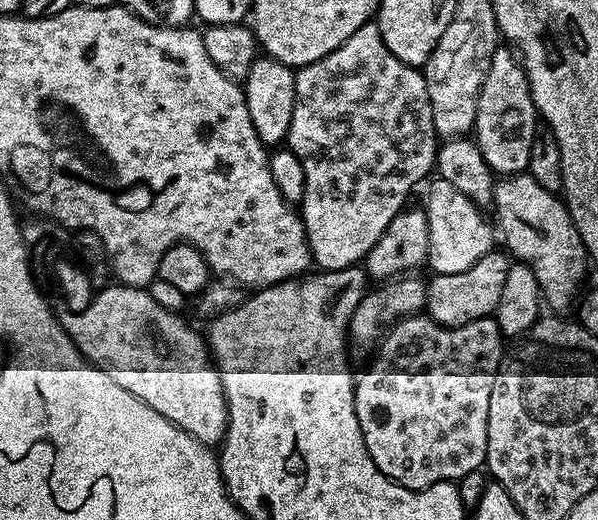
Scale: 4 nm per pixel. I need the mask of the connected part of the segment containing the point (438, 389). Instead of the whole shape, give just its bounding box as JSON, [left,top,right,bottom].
[355,315,505,489]

